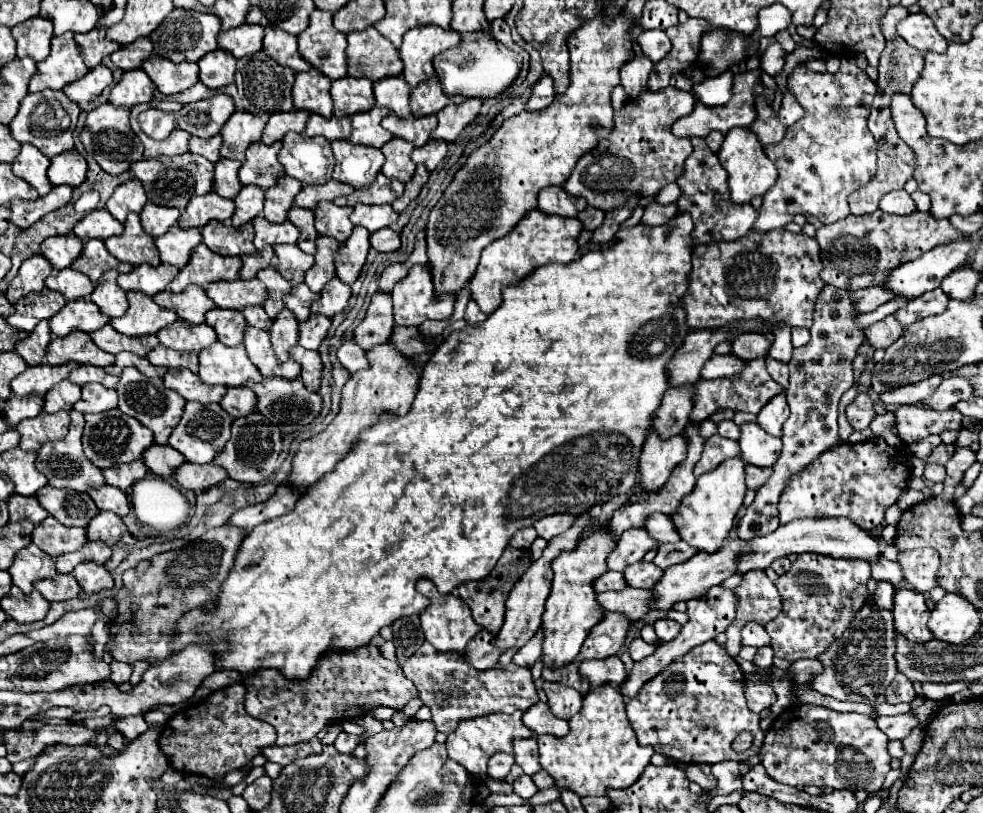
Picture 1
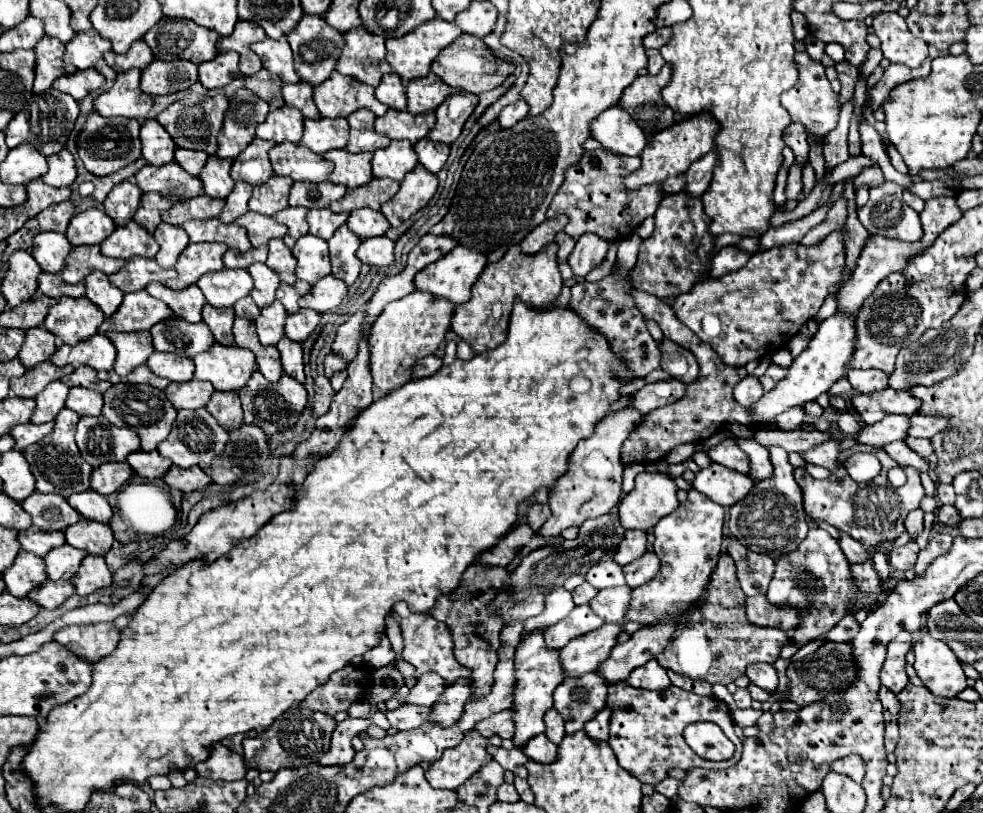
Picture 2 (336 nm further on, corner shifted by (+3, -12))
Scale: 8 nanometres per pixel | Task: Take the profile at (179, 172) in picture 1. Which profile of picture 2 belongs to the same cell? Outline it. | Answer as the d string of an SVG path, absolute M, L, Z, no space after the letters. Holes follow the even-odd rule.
M169 162L165 166L143 166L135 174L137 186L147 192L157 192L169 198L173 204L181 200L191 200L203 194L203 184L199 178L189 176L177 162Z

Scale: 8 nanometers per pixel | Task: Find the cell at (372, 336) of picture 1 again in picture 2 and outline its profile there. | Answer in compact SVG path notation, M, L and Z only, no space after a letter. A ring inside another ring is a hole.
M327 354L325 356L325 376L331 378L333 372L337 370L345 370L347 368L347 360L341 360L341 356L333 356L333 354Z

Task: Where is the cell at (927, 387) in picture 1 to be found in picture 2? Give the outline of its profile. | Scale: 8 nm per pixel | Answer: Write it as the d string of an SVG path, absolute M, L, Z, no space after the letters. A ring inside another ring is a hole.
M881 390L873 394L855 394L851 404L861 414L861 422L875 424L885 414L915 414L921 402L907 390Z

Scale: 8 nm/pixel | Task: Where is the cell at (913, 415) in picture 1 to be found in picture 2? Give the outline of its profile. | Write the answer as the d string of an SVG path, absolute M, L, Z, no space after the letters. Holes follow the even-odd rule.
M909 436L905 442L907 442L907 446L909 446L911 450L915 450L915 452L917 452L921 458L925 458L925 460L933 454L931 440L927 440L927 438L911 438L911 436Z

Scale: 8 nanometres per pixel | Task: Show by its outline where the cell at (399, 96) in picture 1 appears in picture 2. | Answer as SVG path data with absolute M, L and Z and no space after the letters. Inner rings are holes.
M385 74L381 84L375 88L375 98L393 110L407 110L405 86L397 74Z

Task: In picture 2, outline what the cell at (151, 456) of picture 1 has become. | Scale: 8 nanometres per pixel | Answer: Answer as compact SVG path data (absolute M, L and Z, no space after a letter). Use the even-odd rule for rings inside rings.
M157 450L153 452L133 452L127 456L129 466L133 468L133 472L145 480L157 480L163 478L165 472L171 468L171 460L163 458Z

